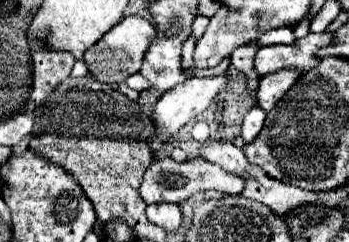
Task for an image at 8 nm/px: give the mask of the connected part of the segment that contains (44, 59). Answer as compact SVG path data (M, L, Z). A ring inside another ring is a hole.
M32 47L32 63L34 63L34 85L32 85L30 101L26 105L28 109L38 107L58 83L69 77L74 65L74 57L72 53L66 51Z

